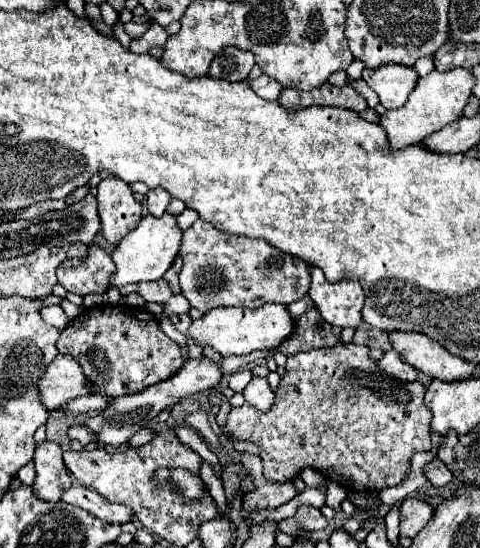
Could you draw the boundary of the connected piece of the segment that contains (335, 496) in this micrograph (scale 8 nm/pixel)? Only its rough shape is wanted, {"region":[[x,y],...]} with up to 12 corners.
{"region":[[335,481],[329,485],[329,507],[341,509],[341,501],[347,497],[347,491]]}

